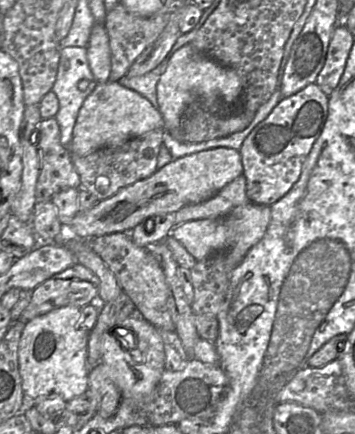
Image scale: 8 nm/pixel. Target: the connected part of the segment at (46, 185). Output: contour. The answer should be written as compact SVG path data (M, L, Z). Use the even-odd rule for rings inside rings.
M55 117L41 120L36 138L41 167L36 203L52 201L57 193L68 188L80 189L80 175L71 159L69 146L61 144L60 126Z

